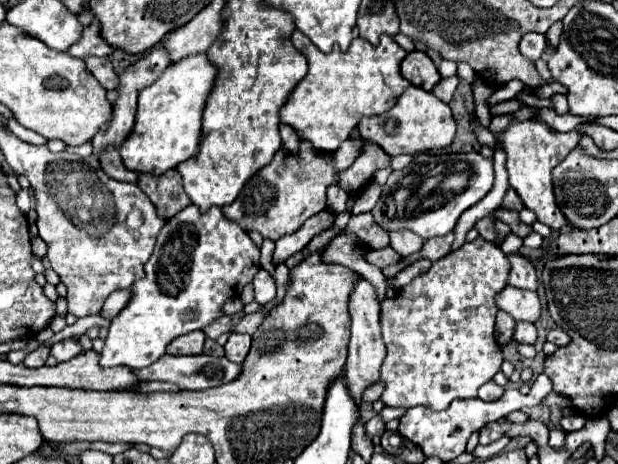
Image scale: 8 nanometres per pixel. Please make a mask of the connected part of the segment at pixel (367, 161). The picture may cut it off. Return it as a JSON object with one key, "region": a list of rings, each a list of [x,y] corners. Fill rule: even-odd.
{"region":[[[357,129],[349,135],[349,139],[359,139],[363,143],[363,151],[359,151],[359,157],[351,167],[337,175],[337,185],[347,193],[361,193],[371,183],[375,171],[391,165],[391,157],[381,147],[375,147],[375,143],[361,139]]]}

